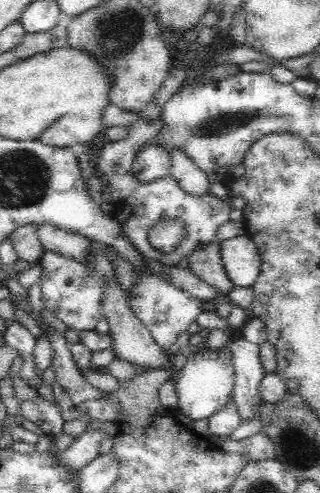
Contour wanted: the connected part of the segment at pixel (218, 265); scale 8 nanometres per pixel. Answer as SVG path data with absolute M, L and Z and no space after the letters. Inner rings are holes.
M216 239L212 243L198 245L198 247L194 247L194 251L190 251L186 255L186 261L190 263L192 273L196 273L196 277L200 277L204 283L214 287L218 291L218 295L224 299L224 295L230 289L234 289L234 285L228 279L226 269L222 265L220 247L222 247L222 243Z

